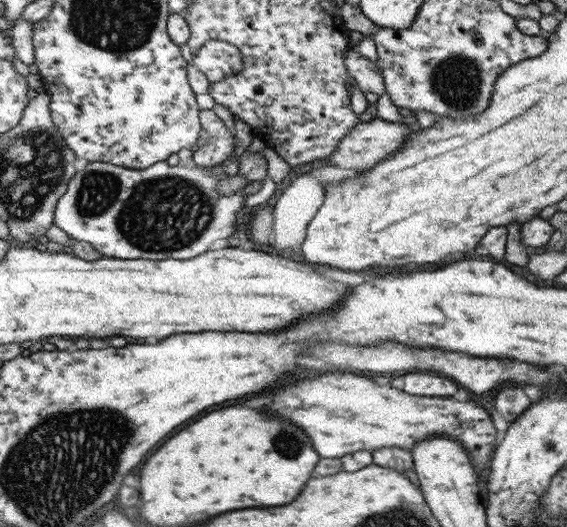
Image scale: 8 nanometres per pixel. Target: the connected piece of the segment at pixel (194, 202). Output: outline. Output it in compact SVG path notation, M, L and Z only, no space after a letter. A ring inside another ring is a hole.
M89 161L82 170L74 173L68 189L57 203L57 226L70 238L92 244L103 256L124 260L194 258L206 252L216 240L230 238L236 225L236 212L244 208L242 194L218 194L218 181L228 177L221 168L225 164L226 161L212 168L186 168L157 162L148 168L134 170L114 163Z

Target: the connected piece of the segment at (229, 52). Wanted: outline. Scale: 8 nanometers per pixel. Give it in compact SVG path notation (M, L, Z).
M213 40L205 42L189 63L196 65L207 76L209 83L216 83L237 75L243 69L244 60L236 46Z

